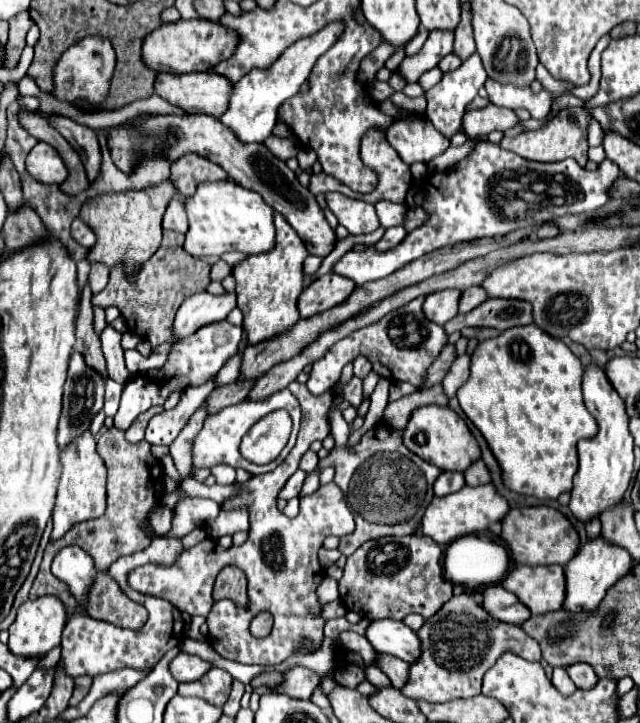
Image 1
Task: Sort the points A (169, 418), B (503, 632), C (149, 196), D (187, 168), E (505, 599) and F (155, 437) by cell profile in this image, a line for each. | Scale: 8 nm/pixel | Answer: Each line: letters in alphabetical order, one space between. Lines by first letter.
A F
B
C
D
E

